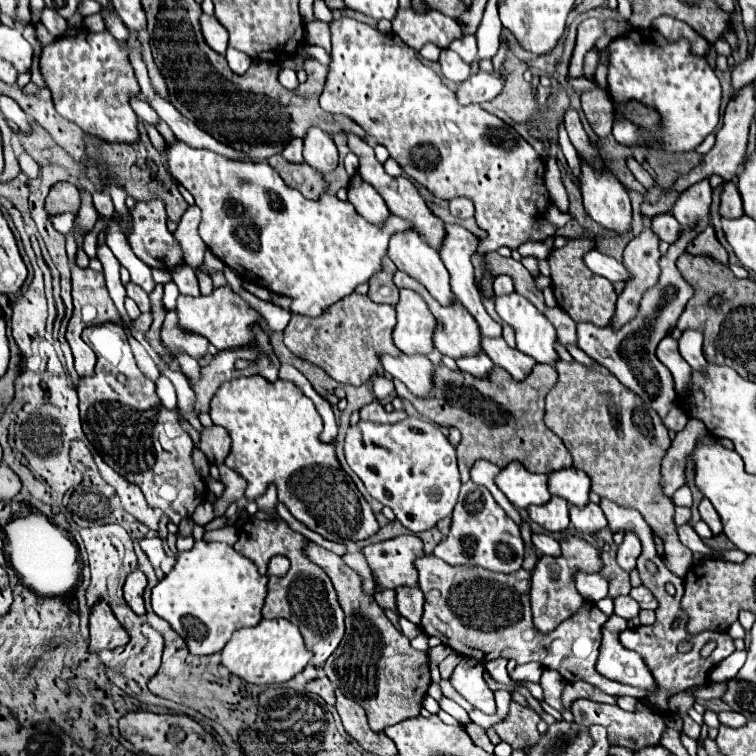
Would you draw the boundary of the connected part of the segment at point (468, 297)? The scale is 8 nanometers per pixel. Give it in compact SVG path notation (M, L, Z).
M446 224L446 240L442 242L442 248L438 250L438 254L440 254L440 260L446 264L446 270L450 272L450 288L452 288L454 296L456 296L456 298L468 308L468 312L476 318L482 336L498 338L498 336L502 336L502 326L488 316L488 312L486 312L486 308L484 308L484 304L482 304L482 300L480 300L480 292L478 292L478 288L476 288L476 284L474 284L474 266L472 266L470 258L472 258L472 254L476 252L476 248L478 248L478 240L476 240L476 236L474 236L472 232L468 232L468 230L462 228L462 226L456 226L456 224Z

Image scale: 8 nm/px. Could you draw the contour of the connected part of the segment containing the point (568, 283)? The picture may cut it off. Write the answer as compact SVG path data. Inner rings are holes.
M582 236L582 238L568 240L568 243L560 250L552 250L548 256L552 290L554 290L558 306L564 312L568 312L572 320L588 320L598 326L608 326L614 316L614 310L616 310L618 294L614 292L614 286L606 278L602 278L586 268L582 256L584 256L584 252L594 249L597 249L596 243L590 238Z

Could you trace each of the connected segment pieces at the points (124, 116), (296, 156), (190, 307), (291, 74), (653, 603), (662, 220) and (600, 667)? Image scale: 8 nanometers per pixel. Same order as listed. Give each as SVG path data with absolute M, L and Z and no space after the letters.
M82 28L76 38L58 38L42 50L40 72L52 90L56 112L78 124L86 134L104 142L138 140L136 114L130 106L130 96L138 94L140 88L128 62L128 52L110 36L108 30L94 34Z
M294 138L282 152L282 156L290 162L304 162L302 158L302 140L300 138Z
M230 286L214 290L206 298L178 298L178 324L184 332L194 332L206 336L210 344L218 350L250 348L254 344L252 324L260 322L260 312L254 310L244 298L240 298Z
M282 68L282 70L280 70L280 84L282 84L286 90L296 90L296 88L298 88L296 72L290 70L290 68Z
M646 586L632 588L632 590L630 590L630 596L632 596L642 608L648 608L648 610L656 610L656 608L658 608L658 600L652 596L652 592L650 592Z
M662 214L662 216L656 216L652 220L652 226L654 226L654 232L660 236L660 240L668 242L668 244L674 244L678 240L678 236L682 234L682 226L676 222L674 216L670 214Z
M610 616L606 626L604 626L604 636L602 636L602 646L600 646L600 656L596 670L616 682L636 686L646 692L656 690L656 682L650 674L650 670L644 666L644 660L640 654L626 650L618 642L618 632L626 630L628 622L620 616Z

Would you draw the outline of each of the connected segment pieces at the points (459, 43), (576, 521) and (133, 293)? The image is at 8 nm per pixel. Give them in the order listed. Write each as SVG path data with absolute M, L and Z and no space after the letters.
M462 36L450 44L450 50L460 54L460 58L468 64L476 60L476 36Z
M588 502L584 508L570 506L570 520L572 520L572 526L576 528L576 532L580 532L580 534L594 534L594 532L606 528L606 524L608 524L602 508L594 502Z
M126 286L126 294L128 294L128 298L132 298L140 306L142 313L150 312L151 303L149 295L140 286Z

